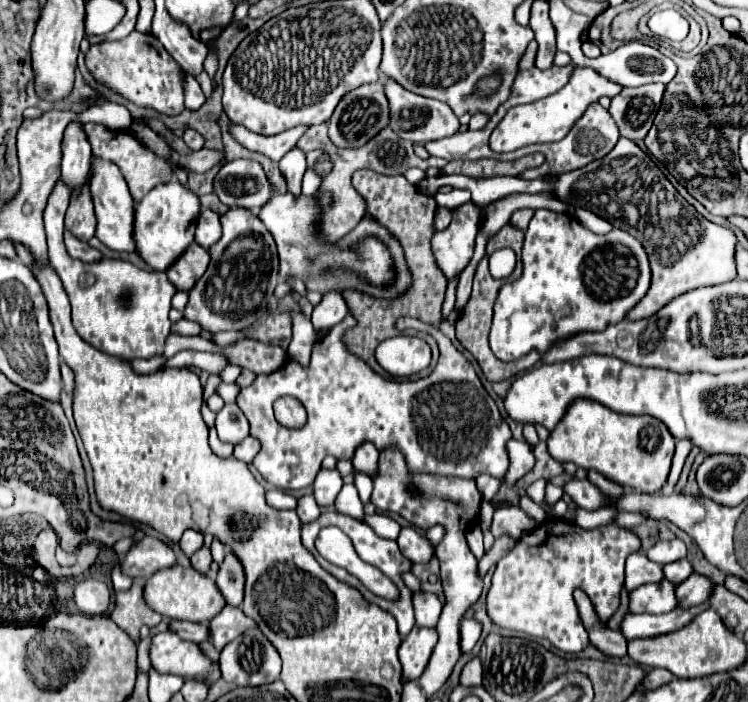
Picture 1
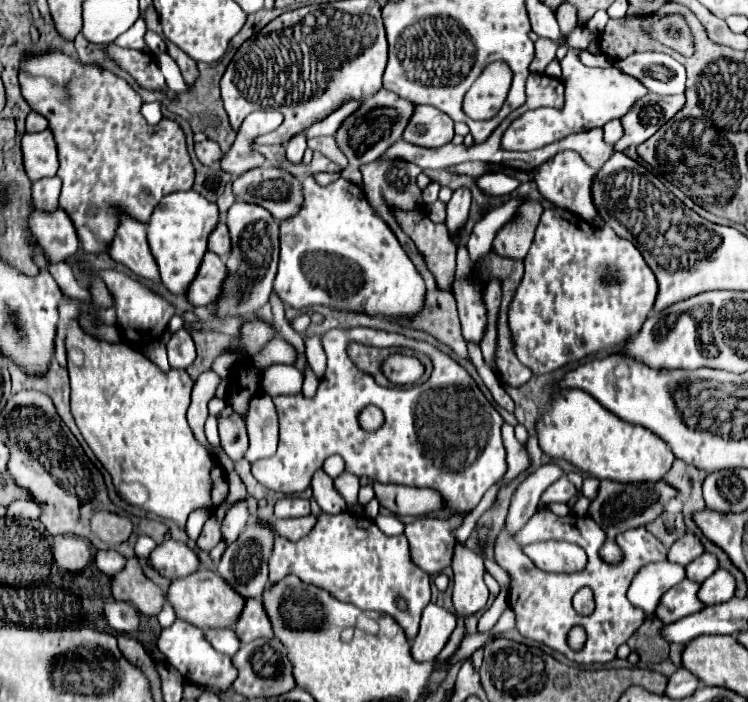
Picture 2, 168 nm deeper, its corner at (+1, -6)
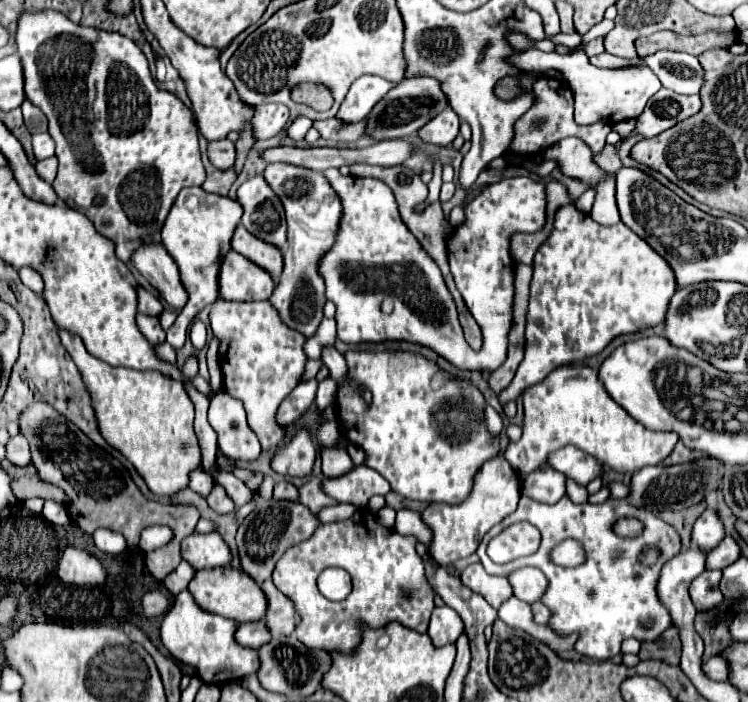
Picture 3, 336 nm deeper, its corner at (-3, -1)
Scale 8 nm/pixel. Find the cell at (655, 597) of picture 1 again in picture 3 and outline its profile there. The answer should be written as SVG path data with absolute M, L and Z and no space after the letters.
M704 571L690 583L690 589L688 589L690 599L698 613L706 613L706 611L714 609L724 599L724 595L718 589L720 575L722 575L722 571Z

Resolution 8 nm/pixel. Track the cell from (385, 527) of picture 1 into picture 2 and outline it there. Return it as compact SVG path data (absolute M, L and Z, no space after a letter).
M390 514L390 516L378 516L376 518L376 524L388 536L396 536L398 530L404 530L404 524L394 514Z

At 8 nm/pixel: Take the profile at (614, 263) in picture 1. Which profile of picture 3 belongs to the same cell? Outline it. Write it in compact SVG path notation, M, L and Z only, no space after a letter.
M574 205L556 211L554 229L536 251L536 265L530 281L530 301L526 313L526 353L512 383L498 393L500 407L514 401L526 387L540 383L550 371L562 365L580 363L598 355L618 335L630 335L664 321L668 299L676 293L676 279L664 259L644 243L622 221L616 225L600 225Z

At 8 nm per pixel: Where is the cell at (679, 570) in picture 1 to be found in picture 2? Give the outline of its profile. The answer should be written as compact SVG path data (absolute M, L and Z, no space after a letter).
M702 554L686 566L688 580L694 580L694 582L704 582L716 570L718 570L718 558L714 554Z

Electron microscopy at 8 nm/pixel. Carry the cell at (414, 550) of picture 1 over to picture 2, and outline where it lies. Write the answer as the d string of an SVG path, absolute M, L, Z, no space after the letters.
M452 514L450 518L416 518L406 526L406 538L410 542L412 560L426 574L440 574L452 564L452 552L458 540L452 536L464 522L464 514Z

